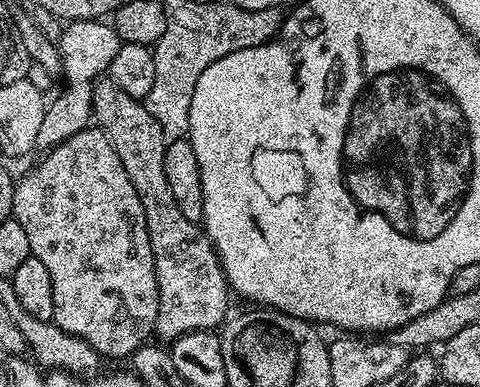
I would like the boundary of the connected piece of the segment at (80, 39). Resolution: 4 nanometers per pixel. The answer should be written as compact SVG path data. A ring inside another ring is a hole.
M76 19L64 26L58 41L58 49L63 62L62 78L67 79L67 84L55 100L47 103L47 112L41 121L41 130L37 132L35 142L40 152L50 151L61 141L73 137L73 133L81 133L92 126L91 102L96 82L110 72L111 62L113 57L117 57L120 42L114 26L103 19Z

